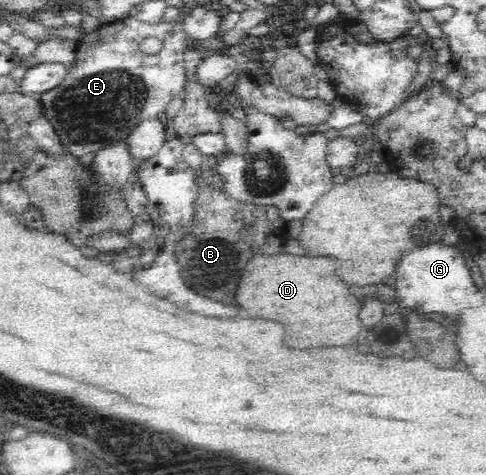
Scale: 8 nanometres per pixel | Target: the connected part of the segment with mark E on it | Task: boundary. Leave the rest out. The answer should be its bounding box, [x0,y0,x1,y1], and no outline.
[19,16,195,157]

